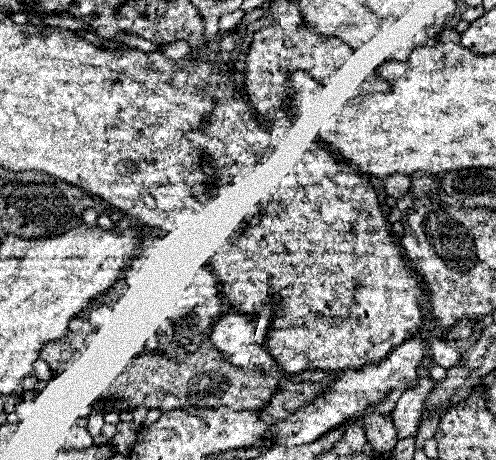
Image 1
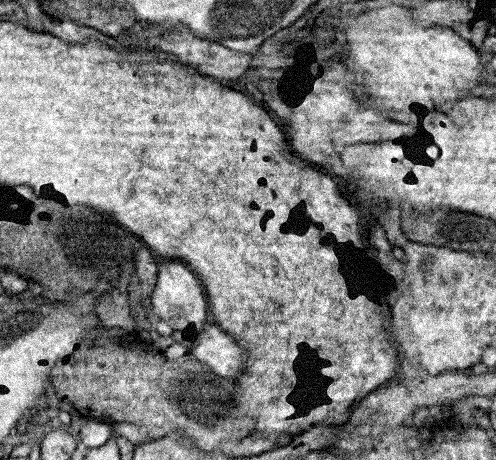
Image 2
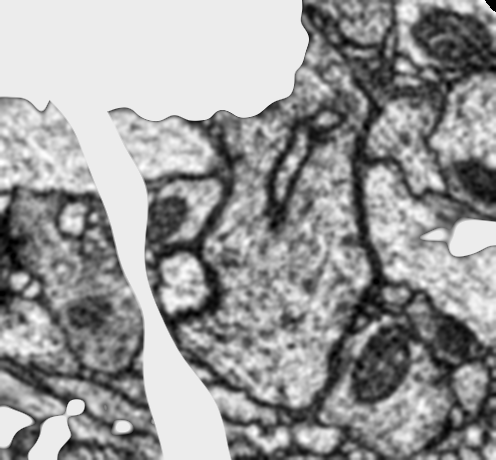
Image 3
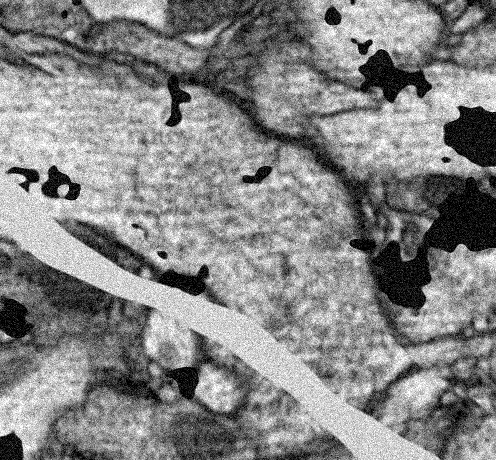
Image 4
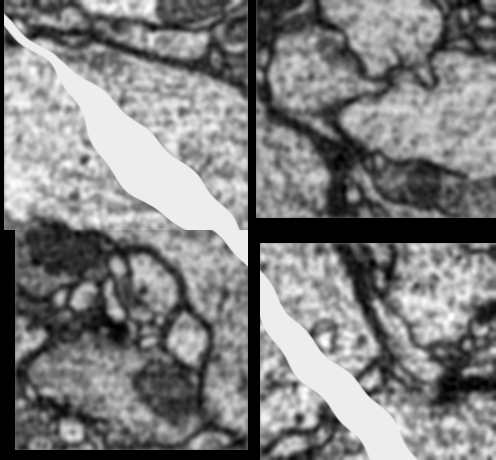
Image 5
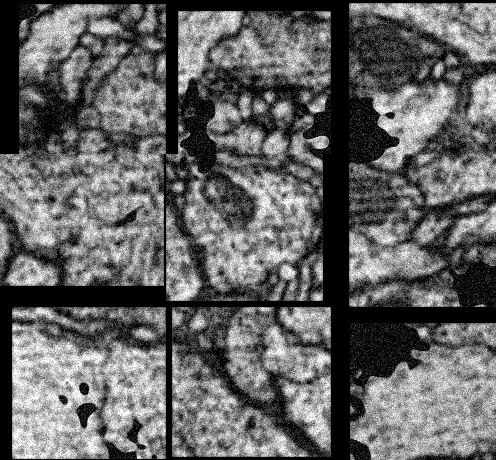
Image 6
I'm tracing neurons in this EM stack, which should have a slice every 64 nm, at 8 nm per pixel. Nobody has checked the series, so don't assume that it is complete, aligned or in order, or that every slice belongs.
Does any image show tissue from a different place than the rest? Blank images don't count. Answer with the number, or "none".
none

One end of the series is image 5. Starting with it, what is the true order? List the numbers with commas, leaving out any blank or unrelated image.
5, 2, 4, 6, 1, 3

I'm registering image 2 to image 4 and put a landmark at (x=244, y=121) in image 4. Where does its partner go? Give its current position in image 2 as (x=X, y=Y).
(x=274, y=136)

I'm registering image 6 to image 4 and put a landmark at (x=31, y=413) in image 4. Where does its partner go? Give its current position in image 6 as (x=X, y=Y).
(x=182, y=44)

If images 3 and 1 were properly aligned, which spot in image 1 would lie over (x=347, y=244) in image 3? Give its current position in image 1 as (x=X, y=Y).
(x=331, y=179)

